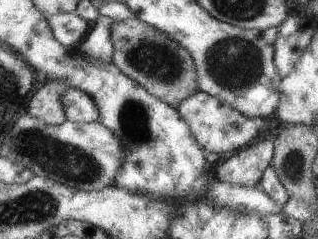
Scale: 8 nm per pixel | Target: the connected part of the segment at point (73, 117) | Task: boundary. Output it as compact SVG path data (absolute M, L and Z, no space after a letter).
M67 88L60 100L67 120L80 124L98 121L97 104L84 91Z

